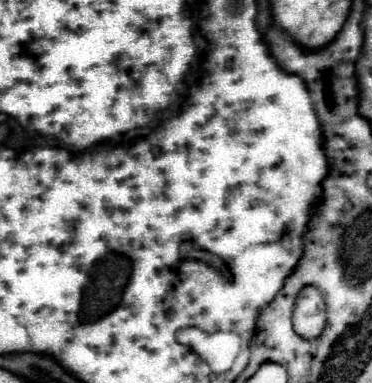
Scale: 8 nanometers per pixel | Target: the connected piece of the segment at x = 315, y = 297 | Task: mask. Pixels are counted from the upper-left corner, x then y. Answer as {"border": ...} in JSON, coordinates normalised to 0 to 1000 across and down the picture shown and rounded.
{"border":[[[815,749],[793,812],[788,812],[788,859],[817,885],[852,885],[874,859],[874,786],[852,749]]]}

